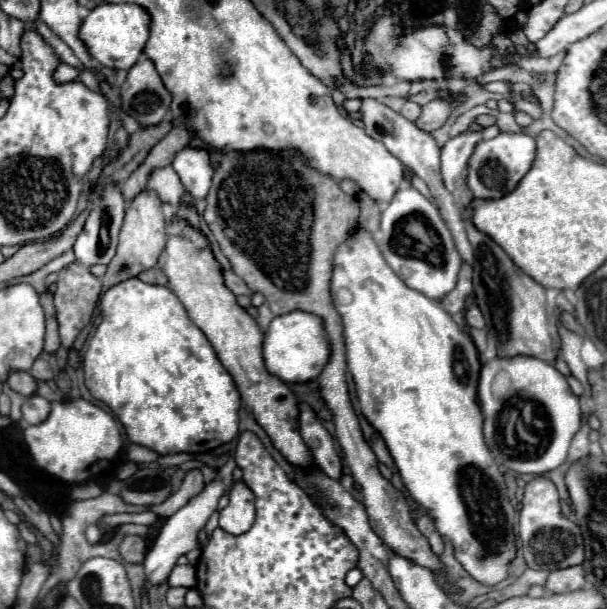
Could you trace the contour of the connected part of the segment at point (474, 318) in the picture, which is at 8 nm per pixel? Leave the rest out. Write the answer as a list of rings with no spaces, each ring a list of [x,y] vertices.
[[[470,306],[466,310],[466,322],[472,328],[484,328],[484,318],[482,318],[482,312],[478,310],[478,306]]]

